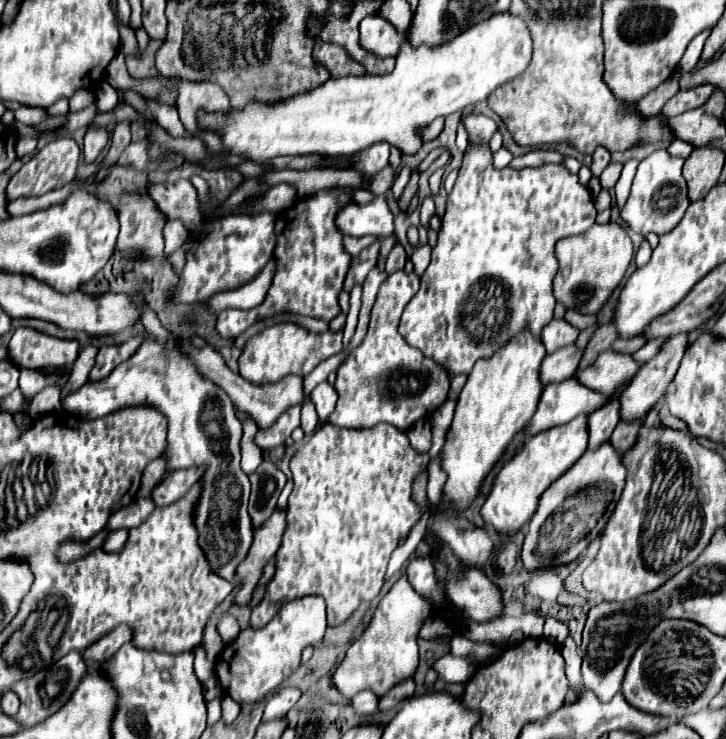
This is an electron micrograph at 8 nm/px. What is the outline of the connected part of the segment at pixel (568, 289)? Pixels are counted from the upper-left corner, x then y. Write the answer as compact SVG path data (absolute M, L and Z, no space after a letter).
M595 223L585 233L561 239L555 253L559 259L559 273L553 283L555 299L565 307L577 307L581 313L597 315L625 277L633 257L633 243L617 223Z

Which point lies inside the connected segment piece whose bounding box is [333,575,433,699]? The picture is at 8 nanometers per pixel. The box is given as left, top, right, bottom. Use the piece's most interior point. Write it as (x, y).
(386, 653)

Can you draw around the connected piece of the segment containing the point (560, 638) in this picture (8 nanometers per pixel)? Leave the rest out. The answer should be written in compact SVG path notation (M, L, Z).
M548 617L545 622L543 637L550 642L550 640L558 645L561 645L569 636L569 629L567 624L559 621L553 617Z

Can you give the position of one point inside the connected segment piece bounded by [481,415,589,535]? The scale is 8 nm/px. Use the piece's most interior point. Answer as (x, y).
(513, 500)

